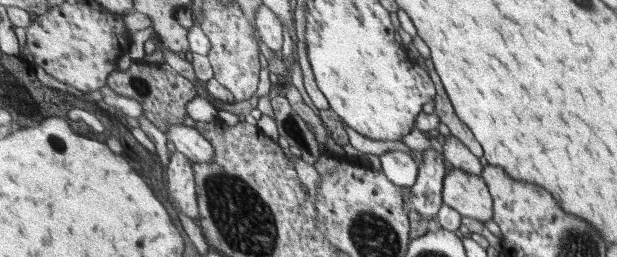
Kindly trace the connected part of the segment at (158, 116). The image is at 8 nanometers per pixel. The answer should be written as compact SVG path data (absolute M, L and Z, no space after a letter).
M132 61L127 70L115 71L108 78L107 85L120 95L135 99L145 111L145 117L166 132L170 125L180 125L188 117L186 105L198 95L192 81L182 77L168 63Z

